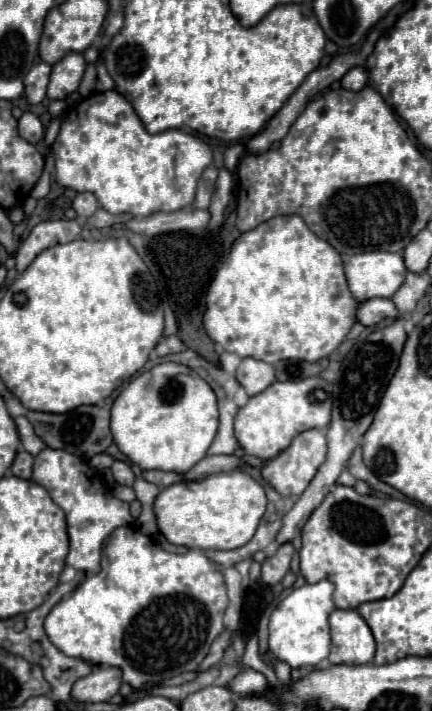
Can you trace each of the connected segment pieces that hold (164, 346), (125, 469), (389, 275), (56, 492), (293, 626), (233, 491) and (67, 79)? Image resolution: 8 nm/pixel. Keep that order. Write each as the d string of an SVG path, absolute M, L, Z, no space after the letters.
M171 336L171 338L163 338L161 342L159 342L159 346L157 346L157 352L161 354L161 356L165 356L165 354L173 354L173 352L181 352L185 346L183 346L183 342L177 338L177 336Z
M117 460L117 462L111 466L111 472L113 472L113 478L117 480L117 484L133 486L133 482L135 482L135 474L133 474L133 470L129 468L129 464Z
M365 252L365 254L351 256L345 262L345 276L349 282L349 290L359 302L371 298L391 298L405 282L405 272L407 268L403 264L403 256L395 252Z
M45 448L35 458L33 482L47 488L53 502L65 510L67 526L69 526L69 540L71 540L67 566L73 566L75 570L99 572L103 540L115 528L129 526L133 522L133 516L129 514L129 504L115 498L109 492L109 488L99 480L97 472L91 470L83 458L71 456L69 452L63 452L63 450Z
M329 580L317 584L303 584L293 588L271 612L269 620L269 650L277 660L287 662L291 668L315 668L331 650L329 636L329 614L335 610L333 604L335 586Z
M235 468L207 476L201 482L175 482L155 498L157 526L171 544L197 550L241 548L255 534L267 508L263 486L247 472Z
M71 52L63 60L59 60L53 66L51 80L47 86L47 98L49 100L63 100L69 94L73 94L79 88L79 82L85 72L85 60L83 54Z

